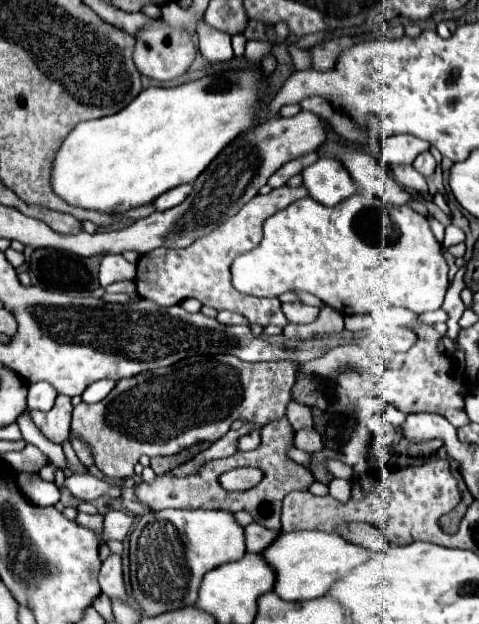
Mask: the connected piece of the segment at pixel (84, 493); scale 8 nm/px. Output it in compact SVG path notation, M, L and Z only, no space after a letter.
M71 474L65 478L65 486L73 492L73 496L81 498L81 500L95 500L99 496L111 496L111 498L119 498L121 496L121 488L109 484L107 480L99 480L91 474Z

